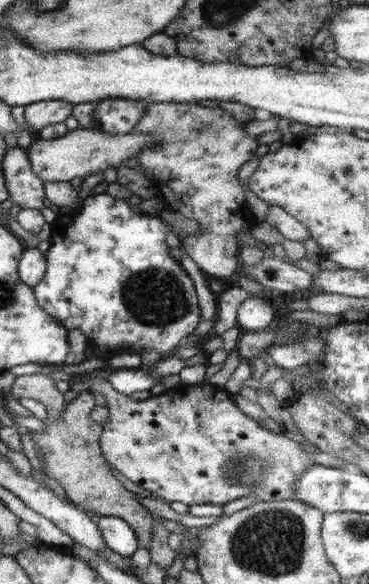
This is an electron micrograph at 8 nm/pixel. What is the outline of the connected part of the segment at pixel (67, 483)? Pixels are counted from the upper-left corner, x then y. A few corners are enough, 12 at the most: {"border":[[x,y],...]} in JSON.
{"border":[[88,388],[32,431],[71,503],[127,522],[149,550],[153,517],[103,458]]}

